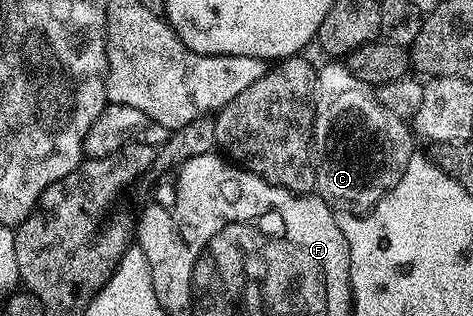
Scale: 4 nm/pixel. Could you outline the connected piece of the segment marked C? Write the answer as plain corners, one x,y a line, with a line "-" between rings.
326,63
317,70
318,83
314,86
314,140
312,160
314,183
319,198
331,210
342,215
365,215
404,175
412,155
416,152
415,134
405,120
388,111
377,99
375,90
364,84
342,63

